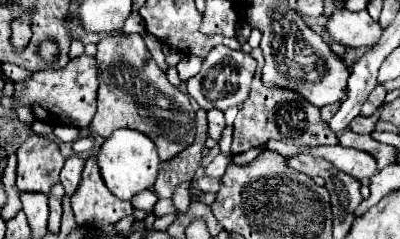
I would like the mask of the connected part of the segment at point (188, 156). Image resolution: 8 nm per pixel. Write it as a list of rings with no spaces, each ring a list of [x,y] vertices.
[[[198,109],[196,111],[196,141],[180,153],[180,157],[174,157],[168,163],[160,165],[160,177],[156,179],[154,191],[158,199],[172,199],[174,189],[182,181],[192,181],[196,169],[202,163],[202,151],[204,151],[204,141],[208,137],[208,119],[206,111]]]

